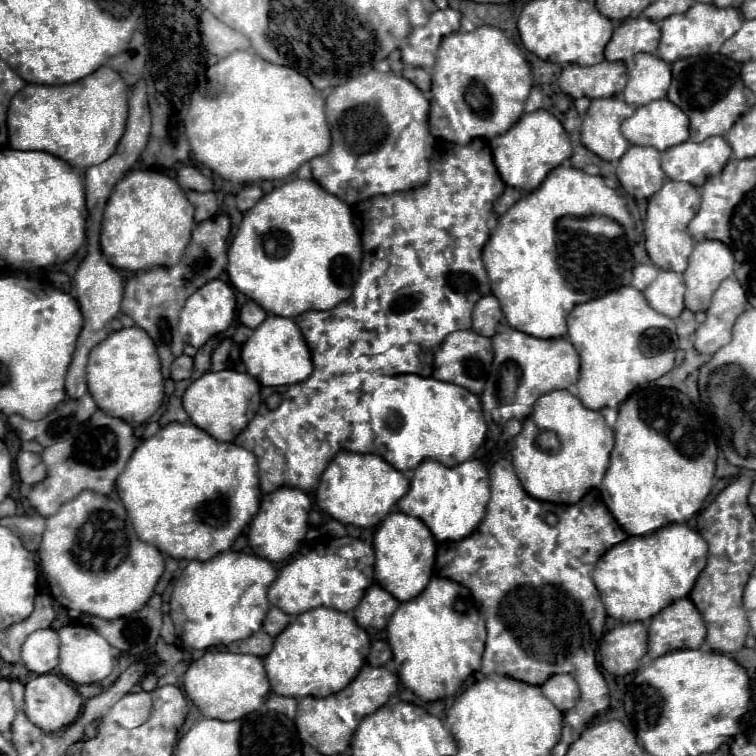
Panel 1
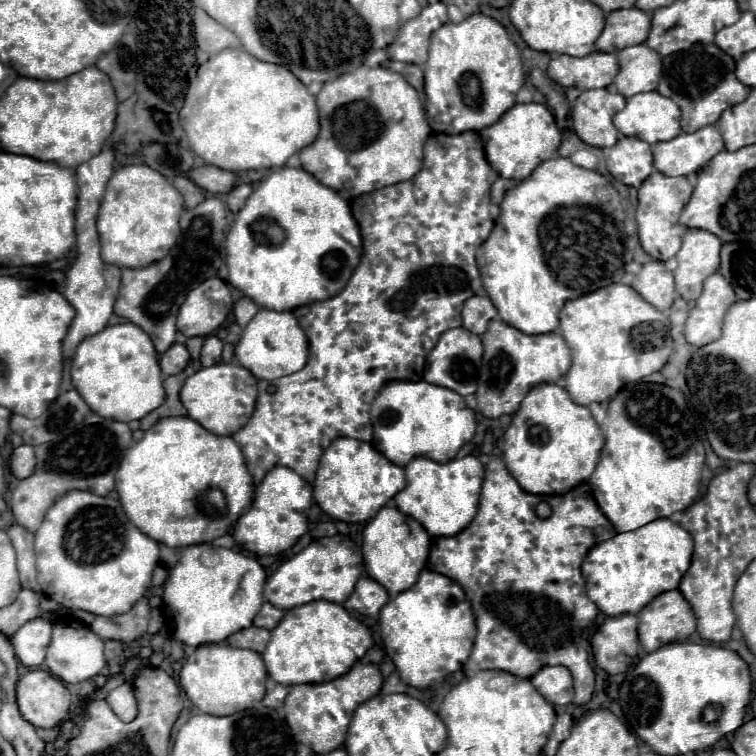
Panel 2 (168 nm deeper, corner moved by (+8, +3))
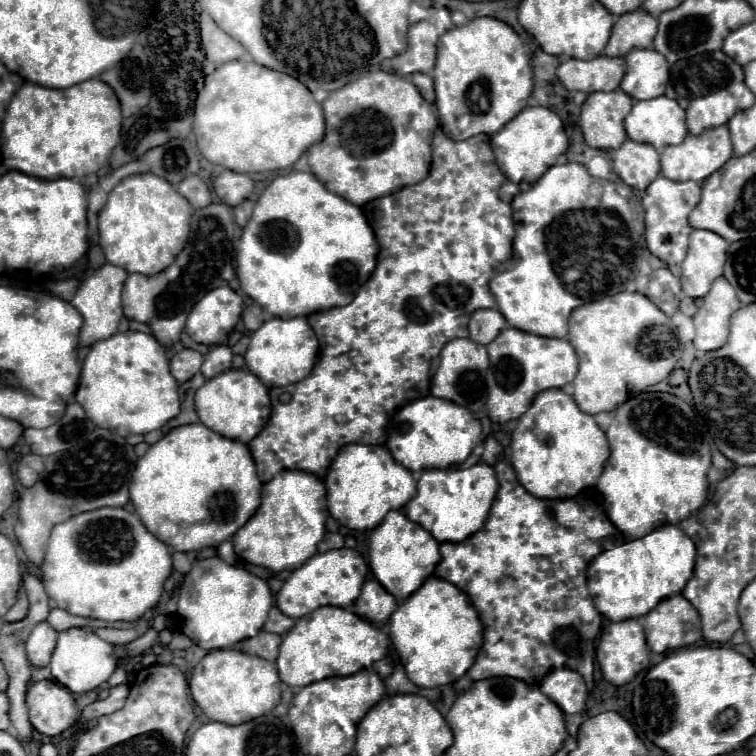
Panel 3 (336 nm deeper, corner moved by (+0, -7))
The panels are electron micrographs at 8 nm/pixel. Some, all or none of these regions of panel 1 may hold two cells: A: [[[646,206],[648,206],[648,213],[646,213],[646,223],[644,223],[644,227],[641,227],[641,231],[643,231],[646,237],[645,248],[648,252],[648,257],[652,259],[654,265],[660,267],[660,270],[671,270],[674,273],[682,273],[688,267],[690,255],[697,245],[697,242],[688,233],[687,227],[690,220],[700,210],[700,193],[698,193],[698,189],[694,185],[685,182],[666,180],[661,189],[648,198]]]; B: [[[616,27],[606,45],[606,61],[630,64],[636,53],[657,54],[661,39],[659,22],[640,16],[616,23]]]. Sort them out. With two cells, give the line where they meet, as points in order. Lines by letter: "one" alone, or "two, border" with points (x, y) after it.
A: one
B: one

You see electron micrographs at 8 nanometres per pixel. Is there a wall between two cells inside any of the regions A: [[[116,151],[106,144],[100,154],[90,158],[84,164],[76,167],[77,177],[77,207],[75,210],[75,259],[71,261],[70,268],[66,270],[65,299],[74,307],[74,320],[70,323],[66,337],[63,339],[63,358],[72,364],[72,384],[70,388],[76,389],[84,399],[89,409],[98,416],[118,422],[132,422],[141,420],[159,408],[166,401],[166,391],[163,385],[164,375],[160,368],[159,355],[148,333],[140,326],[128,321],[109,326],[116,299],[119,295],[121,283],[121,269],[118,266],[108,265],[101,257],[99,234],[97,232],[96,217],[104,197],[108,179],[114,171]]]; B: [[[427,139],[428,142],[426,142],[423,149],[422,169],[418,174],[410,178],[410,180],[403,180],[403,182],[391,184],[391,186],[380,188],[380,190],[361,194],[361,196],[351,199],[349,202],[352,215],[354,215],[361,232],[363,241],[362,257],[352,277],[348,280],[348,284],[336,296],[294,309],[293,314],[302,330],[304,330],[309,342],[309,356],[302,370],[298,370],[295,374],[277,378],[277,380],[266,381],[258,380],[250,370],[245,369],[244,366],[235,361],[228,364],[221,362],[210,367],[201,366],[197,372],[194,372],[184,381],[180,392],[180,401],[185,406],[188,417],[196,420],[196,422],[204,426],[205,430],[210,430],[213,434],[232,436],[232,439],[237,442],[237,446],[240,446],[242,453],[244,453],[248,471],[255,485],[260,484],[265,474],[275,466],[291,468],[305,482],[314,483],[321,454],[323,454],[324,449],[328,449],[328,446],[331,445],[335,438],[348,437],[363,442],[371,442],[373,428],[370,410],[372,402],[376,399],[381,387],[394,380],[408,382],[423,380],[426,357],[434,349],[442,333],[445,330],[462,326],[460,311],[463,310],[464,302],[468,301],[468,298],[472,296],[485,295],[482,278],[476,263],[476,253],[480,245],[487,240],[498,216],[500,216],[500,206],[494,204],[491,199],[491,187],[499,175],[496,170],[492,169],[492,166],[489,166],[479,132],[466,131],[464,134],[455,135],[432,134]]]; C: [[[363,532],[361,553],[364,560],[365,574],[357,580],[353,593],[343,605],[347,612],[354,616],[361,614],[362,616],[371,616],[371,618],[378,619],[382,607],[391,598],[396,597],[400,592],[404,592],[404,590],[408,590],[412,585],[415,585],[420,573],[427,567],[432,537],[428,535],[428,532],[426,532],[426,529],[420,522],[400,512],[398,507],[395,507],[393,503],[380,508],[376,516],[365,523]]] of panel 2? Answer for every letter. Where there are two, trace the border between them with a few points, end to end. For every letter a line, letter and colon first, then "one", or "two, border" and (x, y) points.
A: two, border (107, 325), (97, 333), (87, 336), (75, 348), (69, 361)
B: two, border (258, 380), (256, 382), (257, 397), (254, 409), (247, 421), (231, 435)
C: two, border (365, 574), (373, 577), (391, 597)

